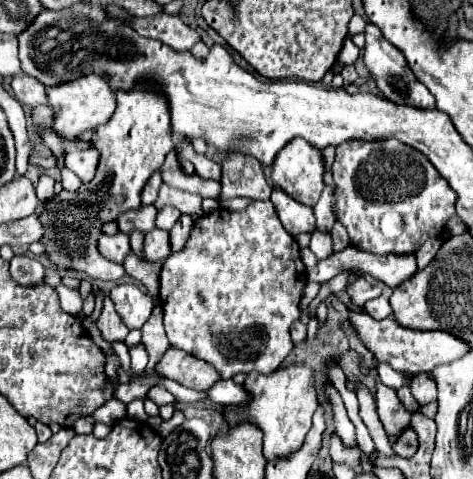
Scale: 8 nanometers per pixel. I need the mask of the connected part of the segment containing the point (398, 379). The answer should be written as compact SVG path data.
M381 363L381 365L377 367L377 371L379 371L381 381L383 381L387 387L399 389L399 387L403 387L405 383L409 383L409 377L405 377L405 373L397 373L397 371L393 371L387 363Z

